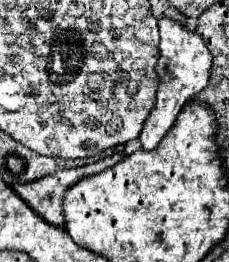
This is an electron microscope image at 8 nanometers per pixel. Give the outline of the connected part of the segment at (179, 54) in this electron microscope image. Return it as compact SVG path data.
M160 18L158 28L160 28L160 58L156 62L156 74L160 82L158 94L156 94L158 100L140 132L142 148L146 150L152 150L158 146L158 142L172 128L184 104L192 100L200 90L206 88L208 78L210 78L210 66L212 66L212 56L198 32L188 32L180 22L170 20L170 18Z

